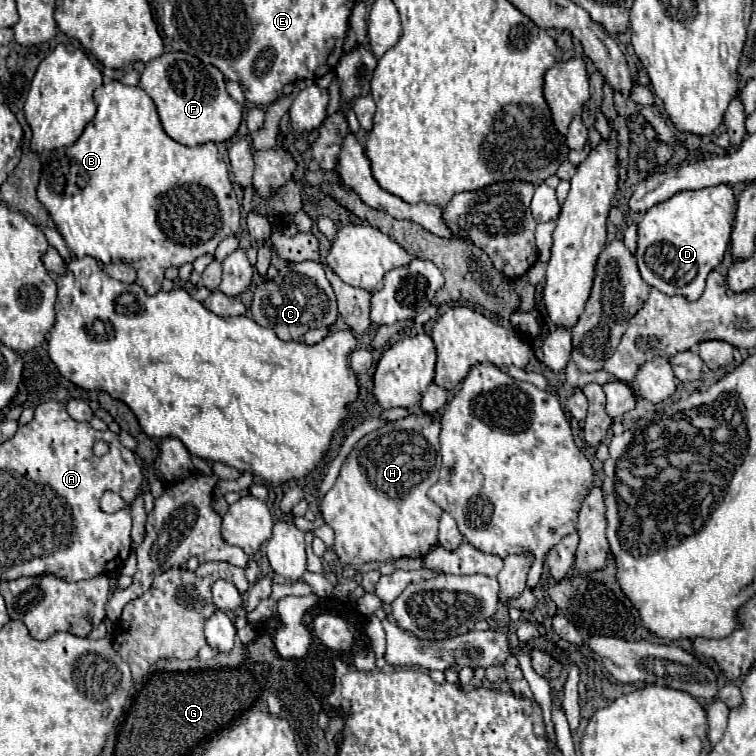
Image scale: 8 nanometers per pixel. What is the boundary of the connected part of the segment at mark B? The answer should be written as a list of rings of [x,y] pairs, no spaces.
[[[105,82],[103,86],[99,86],[95,90],[95,104],[97,104],[97,114],[95,118],[87,124],[85,132],[79,136],[79,140],[71,146],[65,148],[55,148],[51,152],[45,152],[43,156],[43,170],[41,170],[41,180],[37,186],[37,200],[43,204],[43,208],[49,212],[51,220],[55,222],[59,234],[65,238],[67,246],[71,248],[71,252],[77,258],[83,256],[91,256],[101,264],[109,264],[113,260],[123,260],[127,264],[131,264],[137,270],[137,284],[143,286],[143,290],[153,296],[155,292],[161,290],[161,282],[163,282],[163,274],[167,268],[171,266],[183,266],[185,262],[195,262],[195,258],[205,256],[205,254],[213,254],[217,244],[221,240],[225,240],[231,234],[237,234],[239,230],[239,218],[241,218],[241,210],[239,210],[239,202],[237,196],[233,192],[233,184],[229,180],[229,170],[227,164],[223,160],[223,156],[219,154],[217,146],[213,142],[189,148],[183,146],[179,142],[175,142],[173,138],[169,138],[159,122],[157,110],[153,100],[143,92],[143,88],[139,86],[127,86],[121,82]]]

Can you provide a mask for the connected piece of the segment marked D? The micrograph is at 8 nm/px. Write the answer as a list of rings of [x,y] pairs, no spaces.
[[[717,184],[701,190],[677,192],[673,198],[649,208],[639,222],[637,264],[643,280],[665,292],[697,300],[705,288],[707,274],[717,268],[727,252],[733,226],[735,194],[731,186]]]

